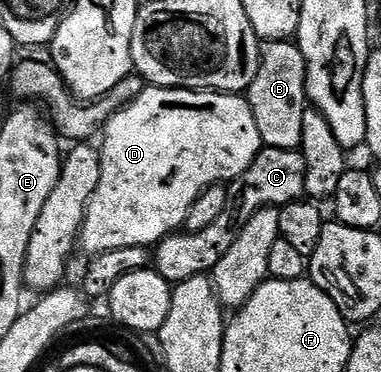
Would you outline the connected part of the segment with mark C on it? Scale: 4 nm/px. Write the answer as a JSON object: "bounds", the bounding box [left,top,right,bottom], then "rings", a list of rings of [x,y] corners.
{"bounds":[154,148,305,283],"rings":[[[261,148],[260,154],[250,163],[243,175],[228,185],[226,208],[222,215],[210,223],[204,231],[189,233],[177,231],[164,238],[154,249],[154,268],[169,283],[179,283],[186,279],[211,274],[212,268],[230,251],[230,243],[240,234],[240,228],[260,209],[283,207],[305,196],[304,157],[295,149]]]}

